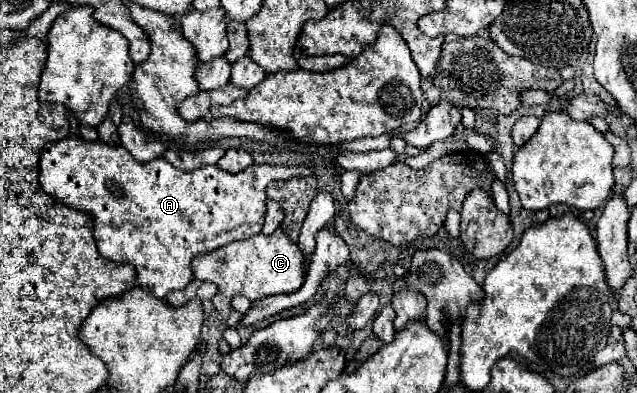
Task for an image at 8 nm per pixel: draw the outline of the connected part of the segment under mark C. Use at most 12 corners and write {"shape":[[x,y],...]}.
{"shape":[[281,228],[193,258],[227,300],[297,292],[305,254]]}

